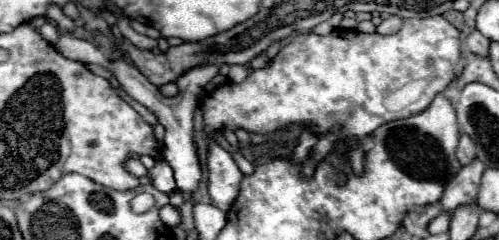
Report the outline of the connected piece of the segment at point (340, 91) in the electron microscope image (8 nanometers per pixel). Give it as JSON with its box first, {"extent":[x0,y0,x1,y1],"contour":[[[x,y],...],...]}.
{"extent":[201,17,461,149],"contour":[[[427,17],[427,19],[405,19],[403,27],[393,35],[379,33],[359,33],[347,29],[335,29],[329,35],[297,35],[291,39],[277,57],[263,69],[255,69],[241,83],[225,83],[211,91],[203,101],[201,109],[205,115],[205,127],[209,135],[223,129],[247,129],[255,133],[269,133],[289,123],[309,123],[313,129],[323,135],[333,125],[341,125],[341,137],[347,141],[349,149],[355,145],[353,139],[363,139],[381,127],[387,119],[385,101],[399,89],[407,85],[417,85],[421,91],[437,79],[437,93],[447,89],[447,85],[455,79],[461,59],[461,33],[443,17]]]}

